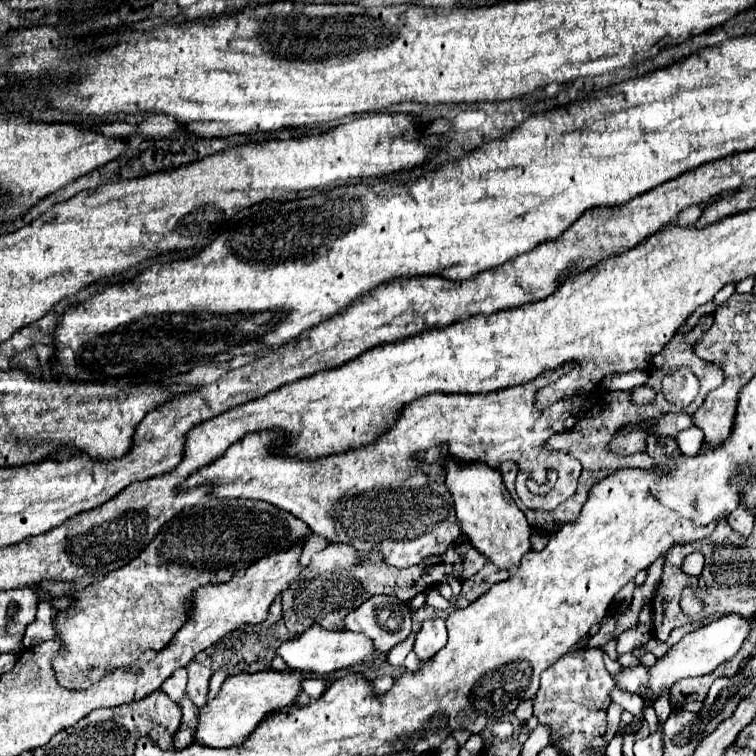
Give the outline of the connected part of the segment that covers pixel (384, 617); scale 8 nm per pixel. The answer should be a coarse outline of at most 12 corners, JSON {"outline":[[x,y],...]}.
{"outline":[[374,596],[346,628],[390,652],[412,632],[408,604]]}

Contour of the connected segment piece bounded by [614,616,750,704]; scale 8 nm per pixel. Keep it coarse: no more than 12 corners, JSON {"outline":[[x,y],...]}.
{"outline":[[722,616],[688,632],[654,666],[622,668],[622,692],[656,702],[678,680],[730,660],[750,624]]}

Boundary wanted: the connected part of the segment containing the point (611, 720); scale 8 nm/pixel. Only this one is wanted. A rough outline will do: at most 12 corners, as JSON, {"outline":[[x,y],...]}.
{"outline":[[611,704],[606,710],[606,734],[614,734],[620,728],[622,708]]}

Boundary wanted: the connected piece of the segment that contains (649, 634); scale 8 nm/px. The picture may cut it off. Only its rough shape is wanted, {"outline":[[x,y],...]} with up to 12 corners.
{"outline":[[638,624],[618,636],[618,654],[654,638],[652,626]]}

